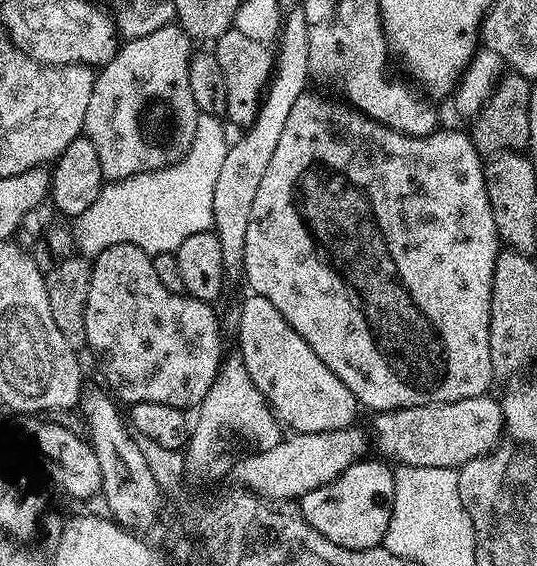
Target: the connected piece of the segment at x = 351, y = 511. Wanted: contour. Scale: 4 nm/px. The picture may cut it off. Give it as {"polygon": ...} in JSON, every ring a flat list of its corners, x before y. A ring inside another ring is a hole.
{"polygon":[[362,458,356,464,347,466,339,478,327,482,327,486,311,490,299,501,300,519,323,534,323,538,331,538,335,546,351,550,376,548,387,534,395,506,394,469,380,459,369,459]]}

